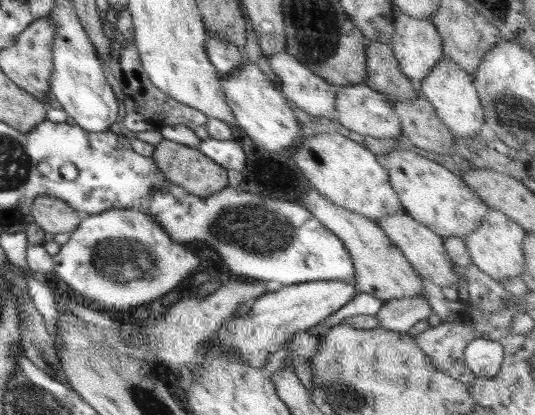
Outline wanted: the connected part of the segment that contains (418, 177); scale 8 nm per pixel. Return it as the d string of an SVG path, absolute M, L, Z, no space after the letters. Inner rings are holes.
M394 150L384 157L377 156L379 165L386 169L388 181L402 203L406 213L426 225L442 238L466 238L478 230L490 209L481 198L462 181L462 178L442 166L411 150Z

